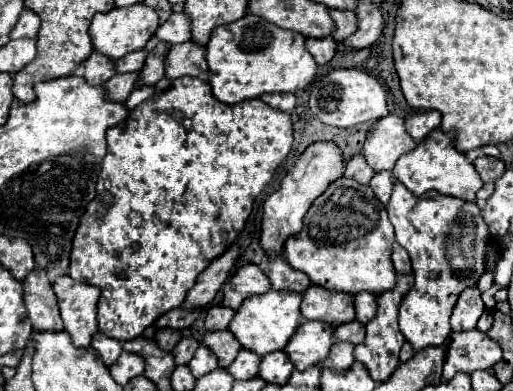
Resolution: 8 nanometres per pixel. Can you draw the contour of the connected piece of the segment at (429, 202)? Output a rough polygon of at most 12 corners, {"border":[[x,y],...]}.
{"border":[[394,183],[388,219],[414,287],[398,309],[418,353],[484,269],[476,203]]}

